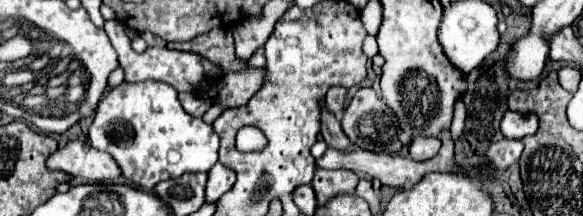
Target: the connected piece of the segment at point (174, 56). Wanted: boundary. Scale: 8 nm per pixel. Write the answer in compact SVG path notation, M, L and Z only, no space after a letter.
M105 21L103 27L111 39L111 45L117 49L119 55L119 65L125 71L125 81L127 83L139 83L139 81L163 81L167 85L171 85L177 93L191 93L191 91L199 91L203 87L203 83L211 81L213 77L209 77L209 73L205 73L203 69L203 55L199 53L185 53L185 51L177 51L177 49L165 49L165 47L147 47L143 53L133 51L131 47L131 39L125 31L125 27L119 21Z

